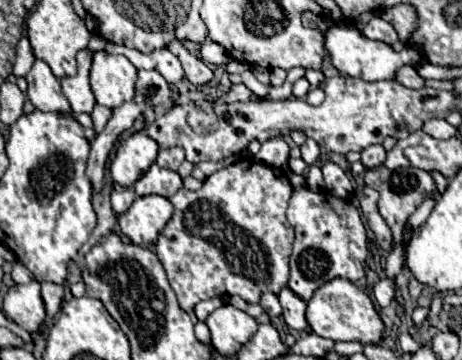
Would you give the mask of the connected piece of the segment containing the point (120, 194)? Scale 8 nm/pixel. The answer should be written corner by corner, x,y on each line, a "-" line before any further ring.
116,188
112,192
112,210
114,210
114,216
120,216
124,214
132,202
134,202
134,194
132,194
132,188

